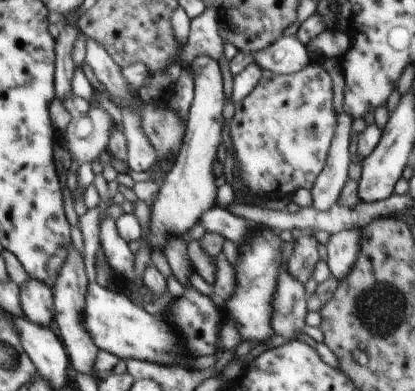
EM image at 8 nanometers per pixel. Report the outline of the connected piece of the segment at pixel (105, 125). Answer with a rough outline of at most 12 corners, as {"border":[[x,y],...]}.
{"border":[[73,113],[61,144],[79,165],[109,147],[113,116]]}

